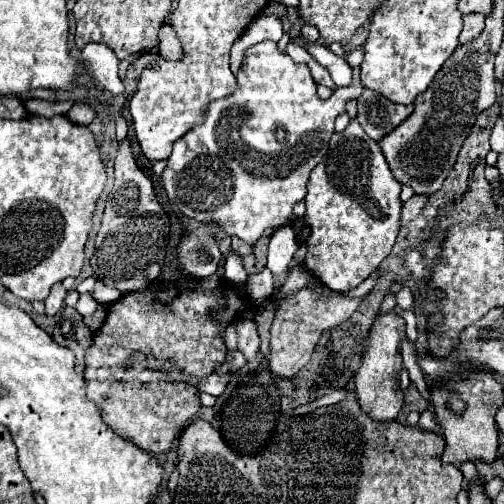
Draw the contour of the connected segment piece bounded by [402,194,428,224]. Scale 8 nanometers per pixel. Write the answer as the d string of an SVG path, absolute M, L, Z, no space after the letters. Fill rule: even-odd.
M414 194L408 202L404 202L404 206L402 206L402 224L408 224L410 220L414 220L420 214L422 206L426 204L426 200L428 200L428 196Z

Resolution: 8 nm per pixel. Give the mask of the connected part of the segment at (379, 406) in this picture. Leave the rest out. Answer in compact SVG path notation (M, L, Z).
M388 312L386 316L376 316L372 328L370 328L370 346L364 354L362 366L358 368L354 376L356 384L356 400L370 418L378 422L390 422L396 420L396 416L402 410L404 404L404 394L398 390L400 384L400 370L402 370L402 356L398 352L402 338L406 336L404 320L396 316L394 312Z

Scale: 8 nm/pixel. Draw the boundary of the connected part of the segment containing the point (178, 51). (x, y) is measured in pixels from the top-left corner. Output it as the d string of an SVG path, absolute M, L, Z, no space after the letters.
M164 24L164 28L160 28L160 54L166 58L166 60L180 60L182 56L182 44L180 44L180 38L176 36L176 32L172 32L172 28L168 24Z

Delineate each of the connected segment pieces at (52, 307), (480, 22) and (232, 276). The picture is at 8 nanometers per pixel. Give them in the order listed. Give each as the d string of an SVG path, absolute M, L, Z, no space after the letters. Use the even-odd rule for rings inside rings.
M54 284L48 298L44 300L46 304L46 314L48 316L54 316L58 314L62 308L64 308L64 298L66 298L66 288L62 284Z
M470 14L470 16L462 16L462 20L464 20L464 28L460 32L460 44L466 44L484 30L484 16Z
M230 254L226 264L224 264L224 280L228 284L244 284L246 282L246 272L244 272L244 266L240 262L242 258L238 254Z

